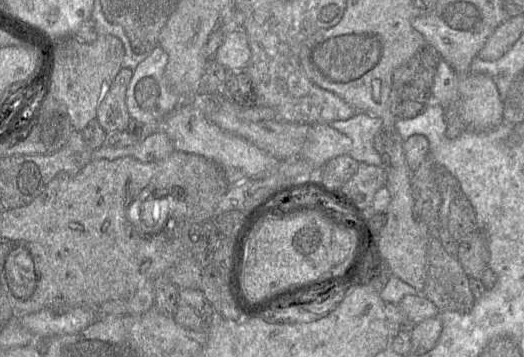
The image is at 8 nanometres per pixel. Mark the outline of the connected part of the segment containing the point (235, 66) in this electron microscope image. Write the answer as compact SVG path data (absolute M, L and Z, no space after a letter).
M243 27L225 34L224 42L214 57L215 62L229 71L246 71L250 59L249 38Z

